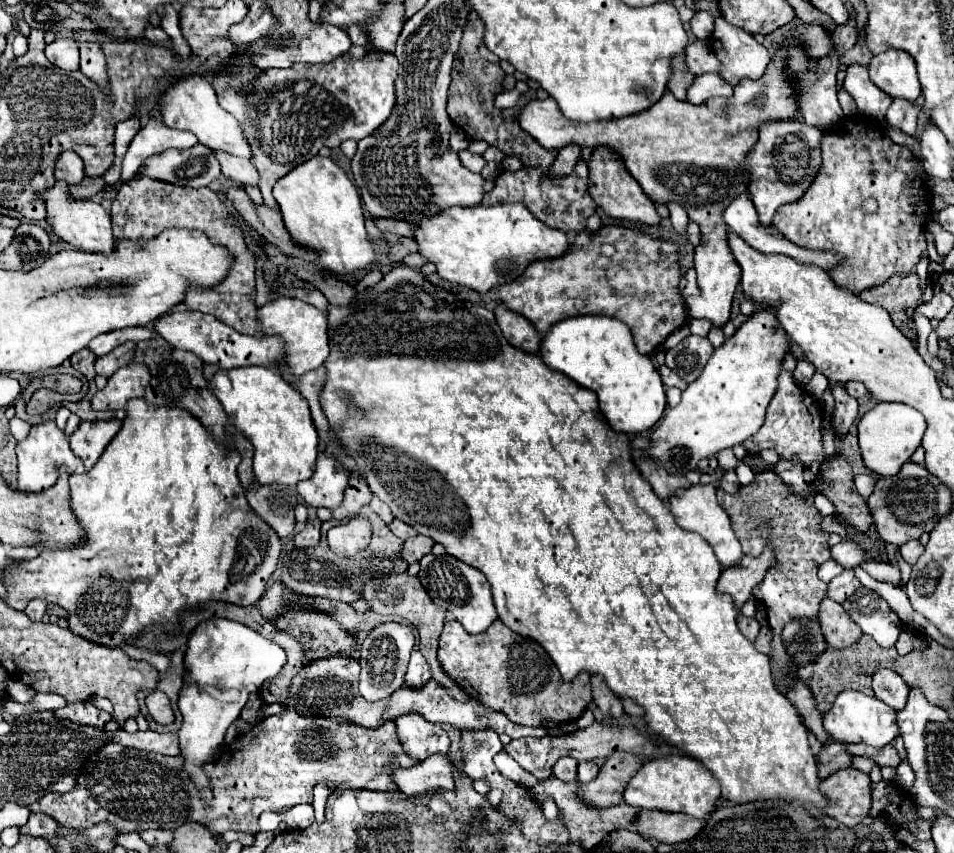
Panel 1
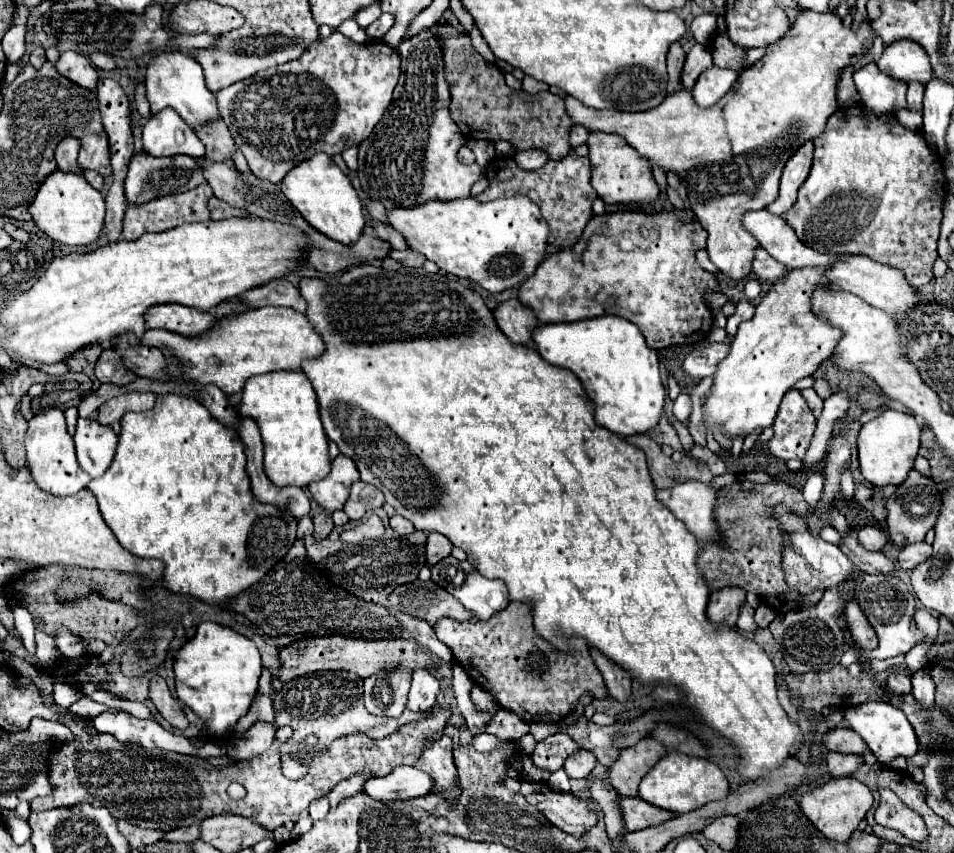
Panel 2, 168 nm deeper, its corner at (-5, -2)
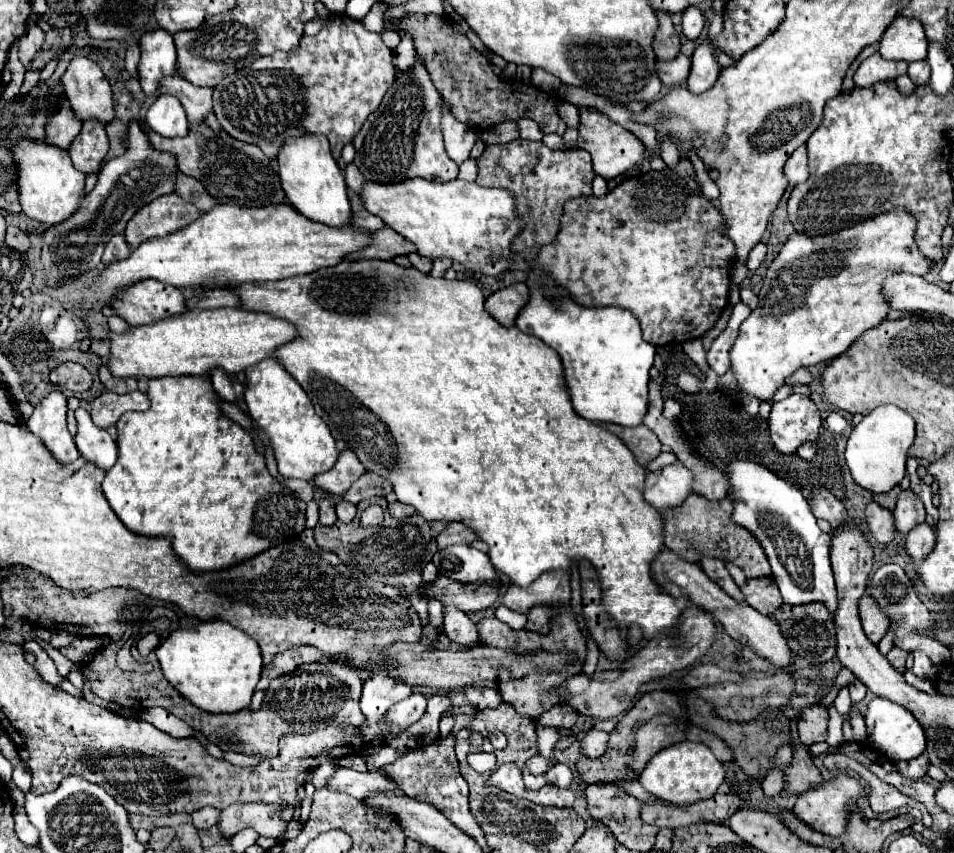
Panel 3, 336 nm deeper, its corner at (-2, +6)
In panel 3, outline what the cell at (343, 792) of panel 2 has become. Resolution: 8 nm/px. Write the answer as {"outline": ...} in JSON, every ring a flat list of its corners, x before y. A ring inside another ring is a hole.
{"outline":[[380,745,380,747,376,747,376,751,370,753,370,757,366,757,366,767,380,771,382,767,386,767,388,763,394,763,396,759,398,759,396,749,392,749,388,745]]}

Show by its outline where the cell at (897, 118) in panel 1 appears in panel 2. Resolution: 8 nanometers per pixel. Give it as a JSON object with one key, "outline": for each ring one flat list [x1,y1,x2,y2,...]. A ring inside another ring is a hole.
{"outline":[[909,83,909,89,907,89,907,107,911,111,923,109,923,93,925,93,925,85,923,83]]}

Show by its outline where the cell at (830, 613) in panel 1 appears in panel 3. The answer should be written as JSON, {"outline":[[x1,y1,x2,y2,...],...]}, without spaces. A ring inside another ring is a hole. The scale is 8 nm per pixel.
{"outline":[[864,595,858,607,860,607,860,621,862,621,866,637,872,643,880,643,880,639,888,631,888,619,884,617,884,613,880,613,880,609,876,607,876,601,870,595]]}

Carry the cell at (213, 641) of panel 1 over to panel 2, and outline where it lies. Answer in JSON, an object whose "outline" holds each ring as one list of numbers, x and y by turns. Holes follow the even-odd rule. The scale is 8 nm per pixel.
{"outline":[[201,623,195,637,173,655,177,697,183,699,215,735,229,733,237,719,249,711,261,669,261,655,255,643,217,623]]}

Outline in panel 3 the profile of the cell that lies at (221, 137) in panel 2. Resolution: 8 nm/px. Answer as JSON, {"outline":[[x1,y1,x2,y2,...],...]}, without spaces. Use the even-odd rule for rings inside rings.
{"outline":[[180,75,164,79,164,87,160,87,160,93,178,97,190,123,206,123,206,115,212,111,212,89,196,87]]}

